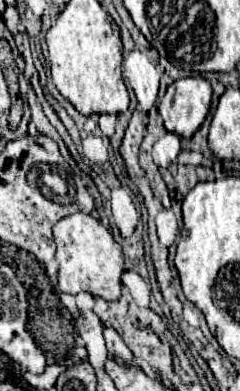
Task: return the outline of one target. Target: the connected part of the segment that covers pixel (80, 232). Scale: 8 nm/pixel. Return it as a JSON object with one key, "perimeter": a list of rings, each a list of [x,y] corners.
{"perimeter":[[[82,212],[66,216],[54,226],[54,240],[58,246],[56,260],[60,264],[58,270],[60,292],[74,296],[80,292],[88,292],[94,298],[104,298],[108,302],[120,300],[124,254],[122,254],[122,246],[114,240],[110,230],[100,220]]]}

